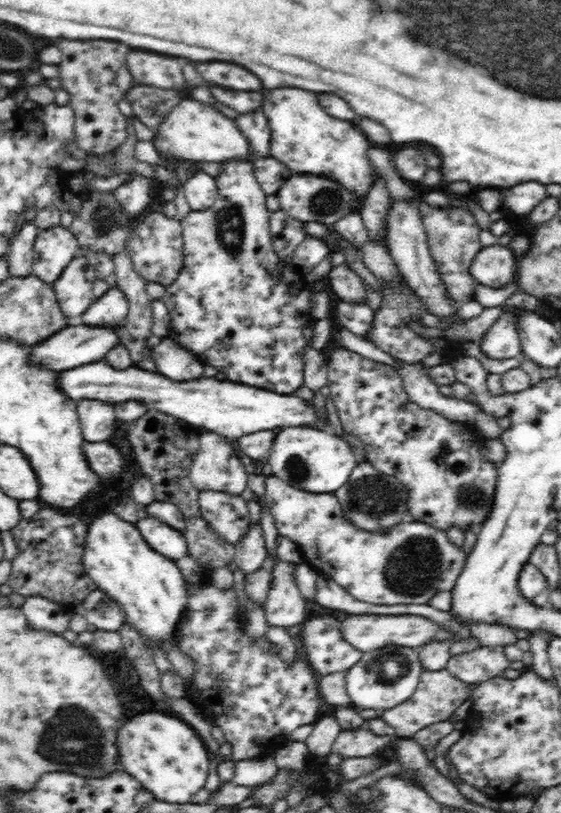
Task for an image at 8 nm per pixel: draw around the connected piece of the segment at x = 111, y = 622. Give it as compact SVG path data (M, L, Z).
M98 588L84 599L77 612L80 612L97 630L117 632L125 624L120 605Z

